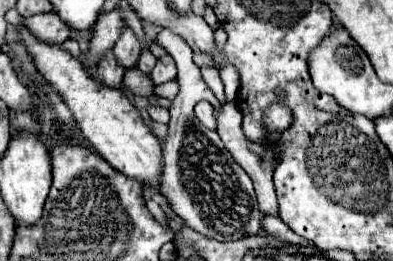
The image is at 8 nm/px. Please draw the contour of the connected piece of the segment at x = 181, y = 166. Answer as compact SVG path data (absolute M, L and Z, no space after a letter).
M160 30L154 38L158 46L162 46L178 66L178 84L180 92L170 104L170 124L168 136L162 144L162 184L160 194L172 206L172 212L182 218L182 222L208 238L220 242L240 240L244 236L258 234L260 230L260 210L254 194L254 186L250 176L234 162L232 154L224 150L222 140L216 132L208 130L194 116L194 106L202 98L214 96L206 82L202 80L200 68L192 62L192 50L182 40L176 38L170 30Z

